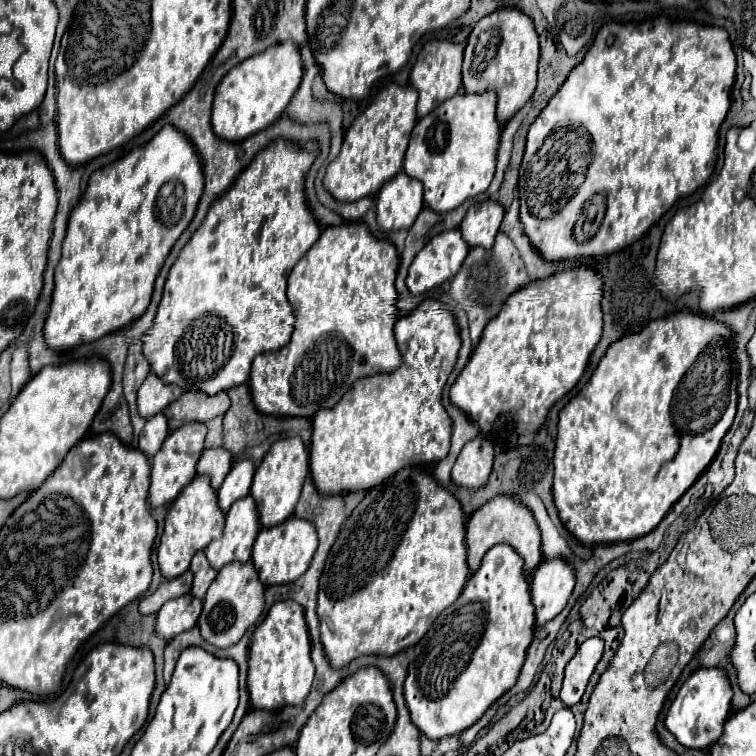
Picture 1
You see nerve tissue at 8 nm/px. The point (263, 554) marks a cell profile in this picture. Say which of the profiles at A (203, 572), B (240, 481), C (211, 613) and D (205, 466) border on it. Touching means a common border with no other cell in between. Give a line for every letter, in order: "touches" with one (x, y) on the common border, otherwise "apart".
A: apart
B: apart
C: touches (257, 573)
D: apart

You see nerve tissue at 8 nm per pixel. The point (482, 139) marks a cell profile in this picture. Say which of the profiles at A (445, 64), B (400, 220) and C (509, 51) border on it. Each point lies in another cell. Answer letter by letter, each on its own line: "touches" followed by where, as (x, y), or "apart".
A: touches (440, 103)
B: touches (419, 181)
C: touches (496, 103)

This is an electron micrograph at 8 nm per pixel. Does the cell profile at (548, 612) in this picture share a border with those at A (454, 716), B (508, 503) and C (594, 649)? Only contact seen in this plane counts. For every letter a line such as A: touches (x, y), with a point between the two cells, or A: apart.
A: touches (531, 600)
B: touches (537, 566)
C: apart

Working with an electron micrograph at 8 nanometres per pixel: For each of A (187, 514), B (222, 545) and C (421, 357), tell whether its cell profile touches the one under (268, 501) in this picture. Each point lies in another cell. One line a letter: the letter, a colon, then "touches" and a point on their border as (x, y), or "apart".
A: apart
B: touches (257, 508)
C: touches (308, 461)

